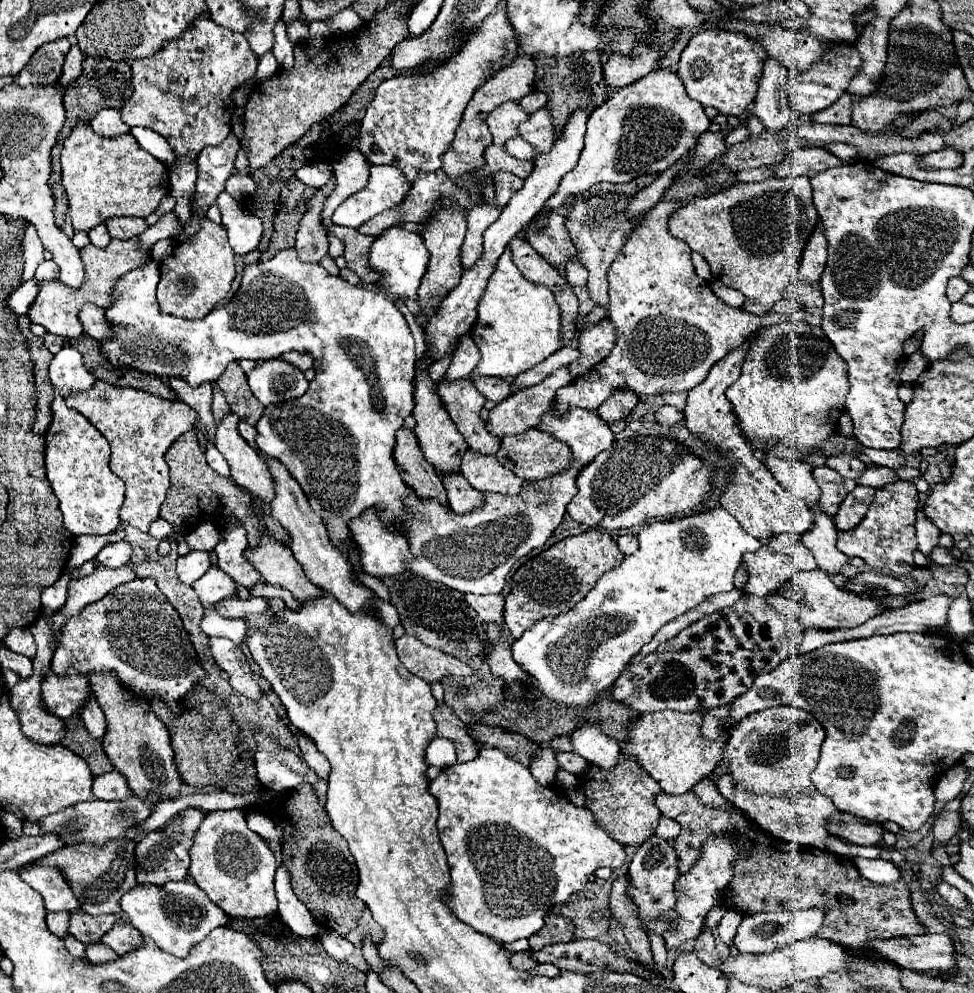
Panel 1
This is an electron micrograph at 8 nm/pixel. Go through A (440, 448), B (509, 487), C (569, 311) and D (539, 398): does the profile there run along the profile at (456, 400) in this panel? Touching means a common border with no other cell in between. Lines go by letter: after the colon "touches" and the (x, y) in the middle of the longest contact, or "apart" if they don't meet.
A: touches (450, 417)
B: touches (480, 453)
C: apart
D: touches (490, 432)

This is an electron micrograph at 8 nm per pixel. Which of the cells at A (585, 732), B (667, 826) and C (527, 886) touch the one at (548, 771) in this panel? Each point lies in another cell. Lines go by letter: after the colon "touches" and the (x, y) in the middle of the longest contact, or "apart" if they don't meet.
A: apart
B: apart
C: touches (537, 779)

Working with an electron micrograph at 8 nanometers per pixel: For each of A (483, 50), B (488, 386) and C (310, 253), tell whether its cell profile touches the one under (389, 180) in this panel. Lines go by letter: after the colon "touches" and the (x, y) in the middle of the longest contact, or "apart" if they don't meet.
A: touches (396, 168)
B: apart
C: touches (321, 210)

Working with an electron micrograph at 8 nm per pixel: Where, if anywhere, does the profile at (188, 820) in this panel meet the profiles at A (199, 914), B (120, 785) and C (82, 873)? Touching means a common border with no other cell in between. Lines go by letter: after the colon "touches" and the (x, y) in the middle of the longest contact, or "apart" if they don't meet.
A: touches (161, 884)
B: apart
C: touches (134, 863)

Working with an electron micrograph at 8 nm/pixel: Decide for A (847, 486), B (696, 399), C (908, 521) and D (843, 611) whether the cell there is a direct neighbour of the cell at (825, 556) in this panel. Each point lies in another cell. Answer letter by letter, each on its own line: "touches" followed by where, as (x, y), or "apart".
A: touches (823, 512)
B: touches (813, 522)
C: touches (838, 548)
D: touches (823, 571)

